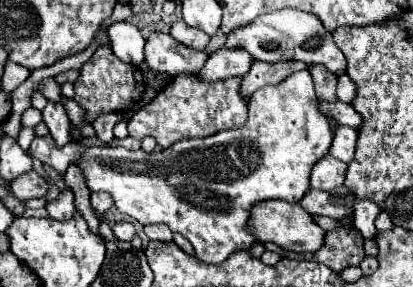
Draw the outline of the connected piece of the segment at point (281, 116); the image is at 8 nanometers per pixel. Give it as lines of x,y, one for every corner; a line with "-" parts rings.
301,70
281,84
265,86
253,92
249,98
249,120
243,128
237,130
223,130
219,134
197,140
187,138
183,142
177,142
177,146
151,154
143,150
133,152
121,146
85,146
81,142
67,142
63,148
57,148
51,136
35,136
29,154
43,164
49,164
59,176
65,176
71,164
79,166
89,192
109,192
115,200
115,206
143,226
167,224
173,232
183,234
191,242
197,260
207,264
219,264
231,252
247,250
255,242
253,236
247,236
249,232
245,228
247,208
261,200
299,202
309,190
309,174
313,164
329,152
331,142
333,134
327,118
319,110
311,74
309,70

